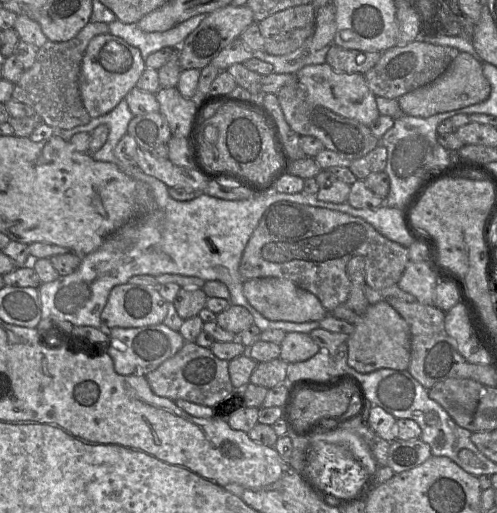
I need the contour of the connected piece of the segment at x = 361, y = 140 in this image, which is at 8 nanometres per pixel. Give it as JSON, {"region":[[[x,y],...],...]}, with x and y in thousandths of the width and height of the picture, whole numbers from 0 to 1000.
{"region":[[[586,160],[569,168],[555,187],[575,238],[594,259],[642,271],[654,290],[672,294],[700,312],[732,306],[763,283],[763,271],[748,261],[742,248],[680,224],[654,209],[622,201],[614,170],[602,160]]]}

